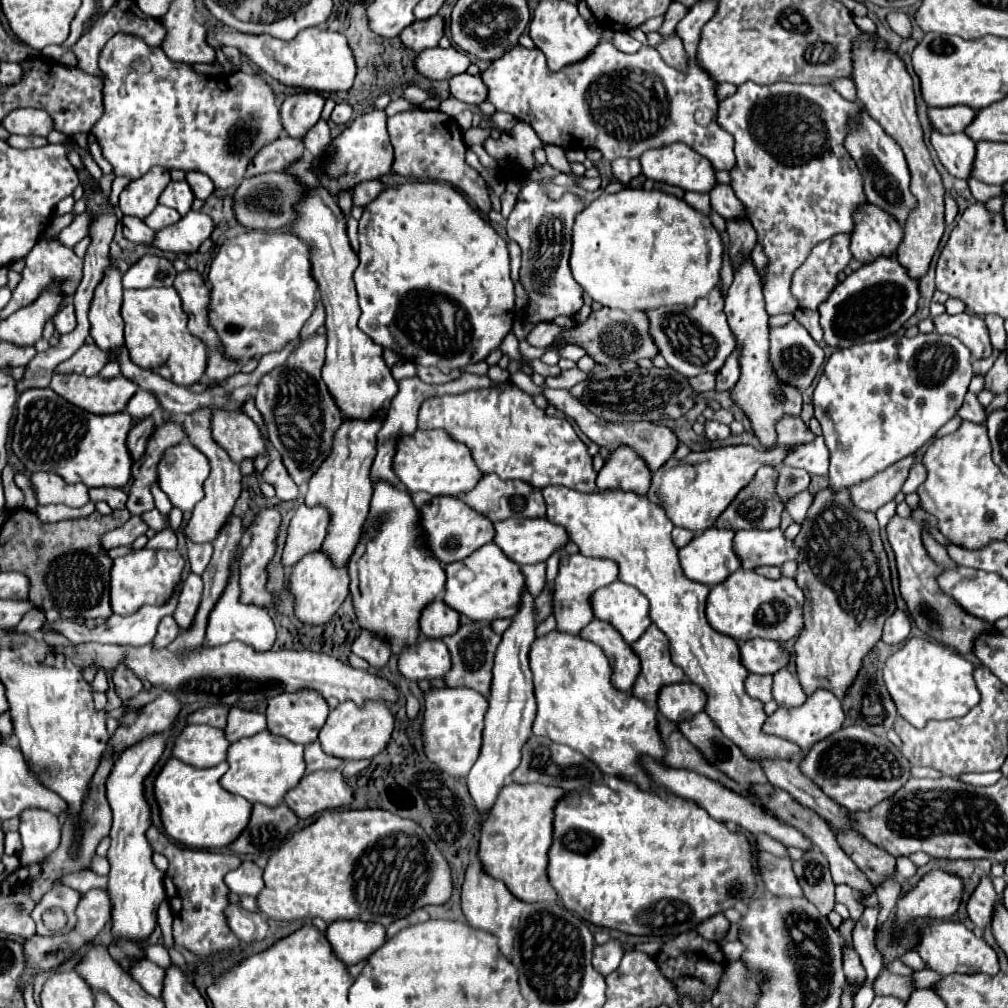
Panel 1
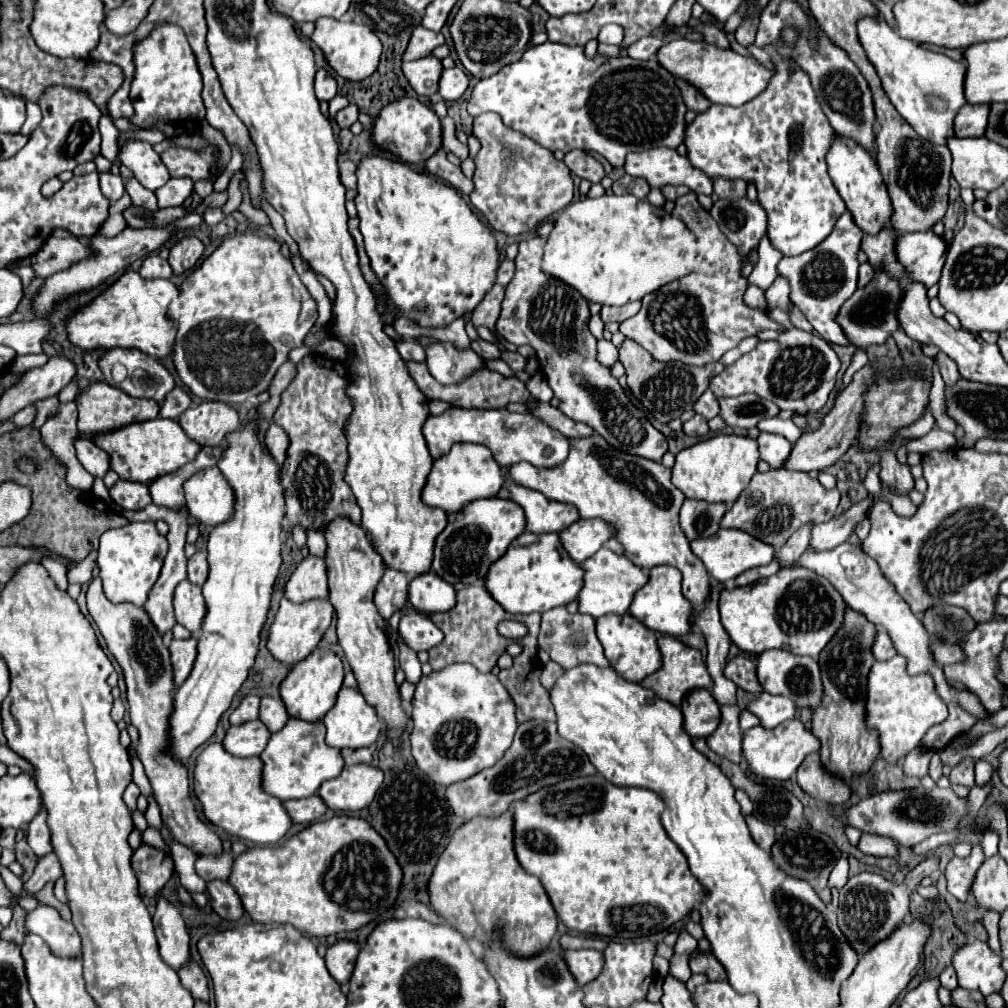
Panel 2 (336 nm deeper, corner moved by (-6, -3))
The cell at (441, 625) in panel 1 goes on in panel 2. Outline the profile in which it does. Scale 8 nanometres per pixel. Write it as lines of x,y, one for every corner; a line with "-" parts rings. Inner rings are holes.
426,572
426,574
412,578
410,590
408,590
408,600
422,614
446,612
446,610
454,608
456,592
454,592
454,586
444,582
438,574

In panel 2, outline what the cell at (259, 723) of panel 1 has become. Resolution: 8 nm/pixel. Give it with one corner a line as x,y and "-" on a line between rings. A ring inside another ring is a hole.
264,696
262,698
262,706
260,706
260,720
270,728
270,732
278,732
284,728
284,724
288,722
288,712
286,706
280,698
270,698

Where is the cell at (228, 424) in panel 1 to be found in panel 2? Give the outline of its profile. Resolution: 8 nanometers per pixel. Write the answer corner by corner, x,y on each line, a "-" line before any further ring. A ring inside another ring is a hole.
200,402
178,418
184,432
202,446
220,446
224,436
240,426
238,412
228,404

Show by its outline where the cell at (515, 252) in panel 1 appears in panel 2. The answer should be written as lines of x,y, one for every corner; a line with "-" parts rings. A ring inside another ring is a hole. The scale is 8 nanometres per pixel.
502,260
496,272
496,284
506,286
514,278
514,262
512,260

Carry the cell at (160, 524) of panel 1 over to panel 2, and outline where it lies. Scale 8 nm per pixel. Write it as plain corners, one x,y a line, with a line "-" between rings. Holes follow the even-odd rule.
118,480
110,490
110,498
128,510
142,510
144,506
150,504
150,494
148,486
140,482
128,482
128,480

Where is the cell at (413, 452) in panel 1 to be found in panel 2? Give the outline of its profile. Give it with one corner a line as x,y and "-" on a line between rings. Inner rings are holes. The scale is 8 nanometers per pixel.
454,444
448,454
434,460
432,472
422,490
422,502
426,506
442,508
450,514
450,512
464,508
472,500
496,496
502,482
504,482
502,468
496,464
496,460
492,458
488,448
484,448
480,444

